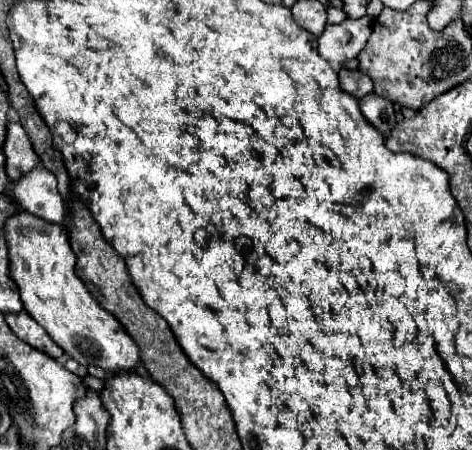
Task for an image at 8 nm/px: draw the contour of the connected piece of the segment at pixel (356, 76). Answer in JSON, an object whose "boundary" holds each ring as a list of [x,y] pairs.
{"boundary":[[[340,68],[338,74],[340,74],[340,86],[342,86],[342,90],[346,90],[348,94],[352,94],[356,98],[362,98],[362,96],[366,96],[366,94],[370,94],[374,90],[374,84],[372,84],[370,76],[362,74],[360,70]]]}

